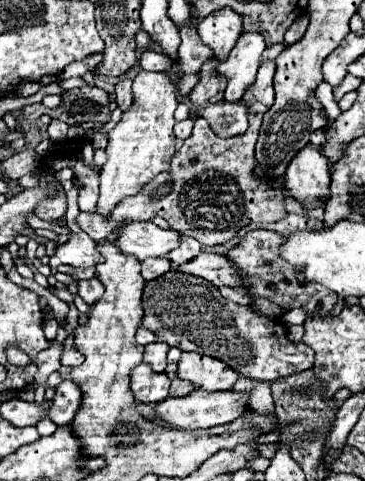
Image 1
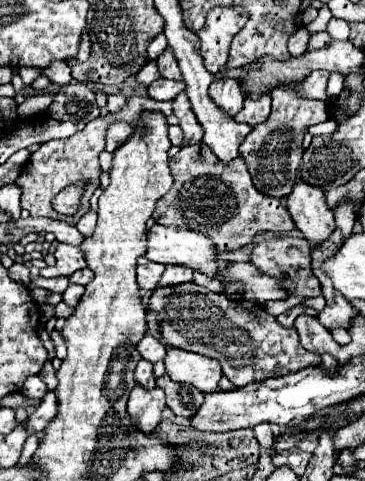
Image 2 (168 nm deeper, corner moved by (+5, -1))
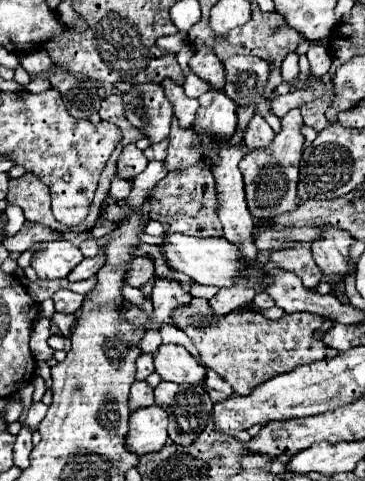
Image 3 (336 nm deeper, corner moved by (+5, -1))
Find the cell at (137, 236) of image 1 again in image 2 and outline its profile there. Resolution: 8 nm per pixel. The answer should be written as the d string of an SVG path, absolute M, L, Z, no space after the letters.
M156 223L148 231L146 257L164 265L182 265L206 277L214 277L218 271L216 245L212 239L176 225L164 227Z

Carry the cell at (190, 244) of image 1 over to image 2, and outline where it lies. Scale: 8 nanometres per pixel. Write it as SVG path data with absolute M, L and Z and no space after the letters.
M168 265L164 275L160 277L160 285L158 287L168 287L168 285L180 285L186 281L192 281L192 269L188 267L180 267L180 265Z

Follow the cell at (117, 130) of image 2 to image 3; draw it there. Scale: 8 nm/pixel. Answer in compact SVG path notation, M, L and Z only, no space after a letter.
M128 143L120 157L118 157L118 175L126 181L132 181L138 173L142 173L148 165L148 159L144 157L142 149L136 147L136 143Z

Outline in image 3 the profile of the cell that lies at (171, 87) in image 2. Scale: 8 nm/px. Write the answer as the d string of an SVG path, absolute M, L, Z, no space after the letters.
M160 83L134 85L128 93L124 93L124 103L128 121L134 127L142 129L152 143L158 143L168 137L174 109L170 99L164 95Z

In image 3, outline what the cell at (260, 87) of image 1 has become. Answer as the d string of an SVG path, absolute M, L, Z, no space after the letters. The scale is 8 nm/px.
M258 113L252 115L248 127L244 129L244 143L248 149L258 149L268 145L268 141L272 141L274 137L274 129L264 121L264 117L260 117Z

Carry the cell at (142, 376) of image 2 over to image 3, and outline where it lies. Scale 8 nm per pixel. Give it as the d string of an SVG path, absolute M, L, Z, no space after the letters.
M134 381L130 389L130 411L138 407L148 407L154 403L154 393L152 387L146 381Z

